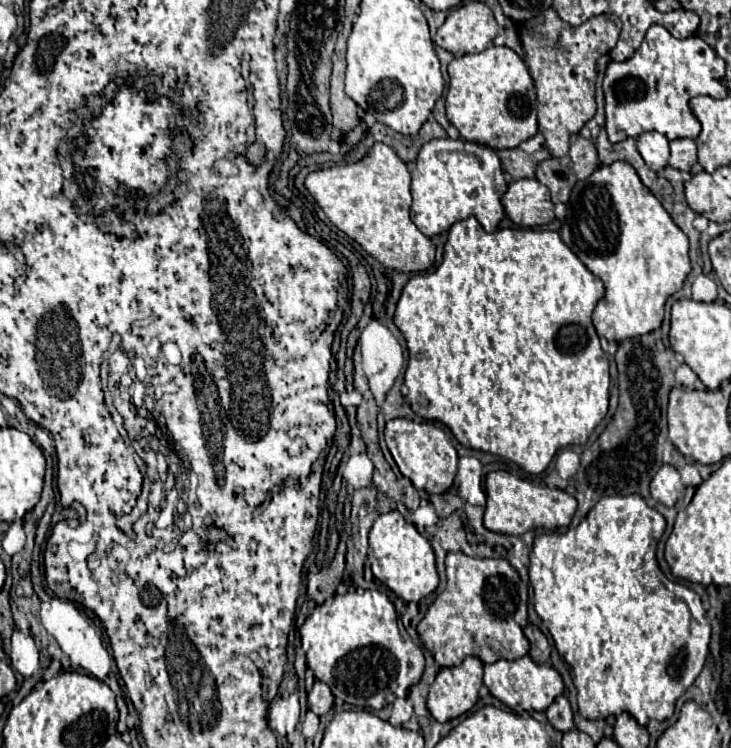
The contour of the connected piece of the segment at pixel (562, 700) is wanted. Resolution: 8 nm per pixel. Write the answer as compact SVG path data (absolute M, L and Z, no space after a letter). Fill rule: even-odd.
M557 696L553 700L553 704L545 710L547 718L549 718L549 724L555 728L555 730L561 730L561 732L567 732L573 728L573 712L571 712L571 706L567 702L565 696Z

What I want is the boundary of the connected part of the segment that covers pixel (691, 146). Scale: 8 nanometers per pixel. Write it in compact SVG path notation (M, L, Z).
M677 138L671 144L671 158L669 158L669 166L677 168L677 170L691 170L691 166L697 162L697 146L695 140L691 138Z

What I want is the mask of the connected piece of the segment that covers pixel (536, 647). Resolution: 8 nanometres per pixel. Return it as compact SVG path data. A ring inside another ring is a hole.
M527 624L523 628L523 634L527 636L527 640L531 642L531 650L529 650L529 656L537 662L537 664L547 664L549 662L549 654L551 654L551 646L549 646L549 640L545 638L545 634L533 626L533 624Z

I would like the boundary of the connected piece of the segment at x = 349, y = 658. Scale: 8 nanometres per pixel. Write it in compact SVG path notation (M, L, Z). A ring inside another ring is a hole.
M352 589L317 606L301 626L301 644L307 654L307 666L313 670L315 678L325 682L335 698L341 698L361 710L381 710L395 698L405 698L409 688L421 680L425 668L421 648L413 644L395 612L395 606L389 602L387 594L379 590L355 592Z

